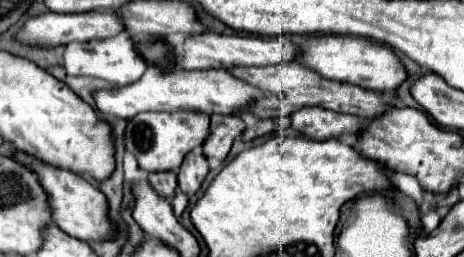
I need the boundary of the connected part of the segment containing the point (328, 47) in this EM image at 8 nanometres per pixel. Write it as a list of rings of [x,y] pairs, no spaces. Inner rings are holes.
[[[325,36],[325,38],[309,38],[301,44],[303,56],[299,58],[303,64],[313,68],[325,78],[339,80],[339,82],[351,82],[355,86],[367,88],[367,90],[379,90],[389,92],[397,90],[407,80],[407,70],[399,62],[397,54],[385,46],[371,42],[367,38],[351,38],[351,36]]]

